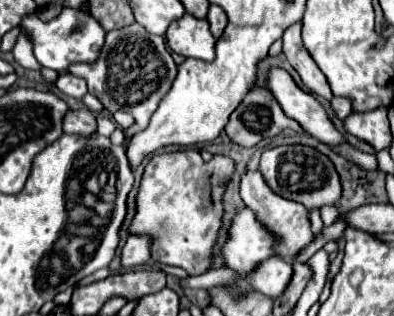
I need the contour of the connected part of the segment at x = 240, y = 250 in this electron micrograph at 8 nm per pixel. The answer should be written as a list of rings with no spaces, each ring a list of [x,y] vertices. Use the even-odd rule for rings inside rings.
[[[241,209],[233,219],[223,255],[231,269],[249,273],[257,263],[273,255],[273,243],[275,239],[271,239],[271,233],[265,233],[255,215],[249,209]]]

